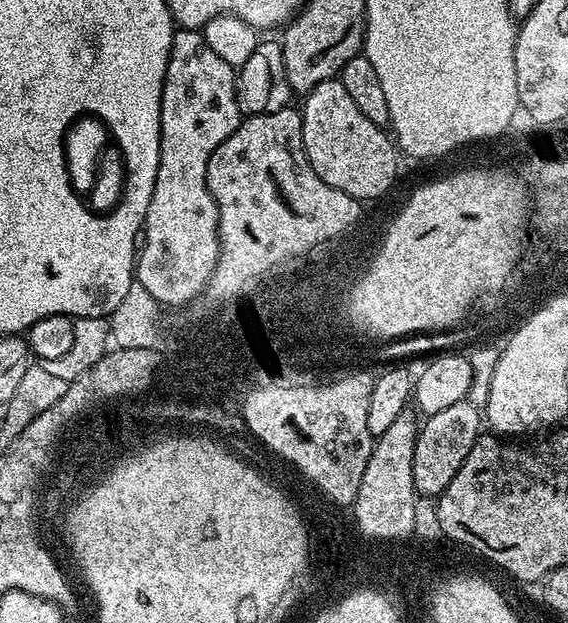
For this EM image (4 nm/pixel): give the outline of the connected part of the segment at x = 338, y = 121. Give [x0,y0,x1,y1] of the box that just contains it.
[299,79,399,203]

